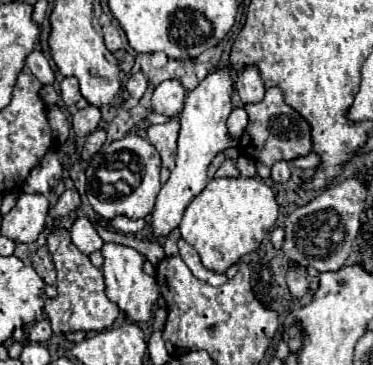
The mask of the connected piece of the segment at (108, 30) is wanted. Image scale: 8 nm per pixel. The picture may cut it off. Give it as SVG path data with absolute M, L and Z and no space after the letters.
M105 25L103 27L103 37L105 37L105 45L109 51L117 51L123 47L123 39L121 39L121 31L115 25Z

